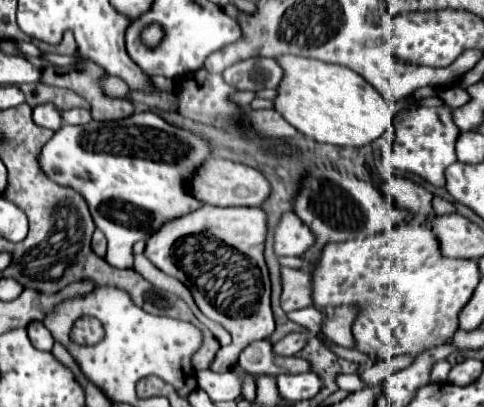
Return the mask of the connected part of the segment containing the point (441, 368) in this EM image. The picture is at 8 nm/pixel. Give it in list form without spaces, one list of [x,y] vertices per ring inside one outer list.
[[[438,361],[438,363],[432,367],[430,381],[432,381],[432,383],[446,383],[450,369],[452,369],[452,365],[450,365],[448,361]]]

